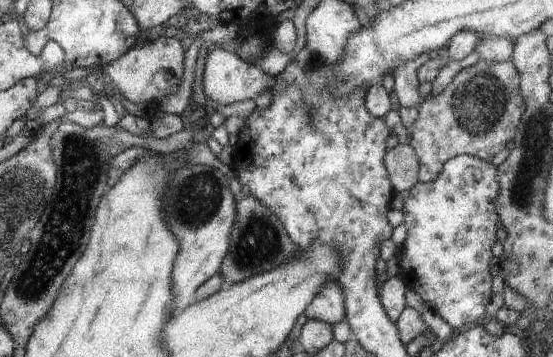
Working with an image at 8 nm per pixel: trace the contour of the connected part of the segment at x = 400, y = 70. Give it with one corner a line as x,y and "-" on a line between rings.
429,54
418,55
416,59
412,61
406,61
402,63
400,67
394,69
394,90
396,97
402,107
410,109
410,107
416,107
423,98
418,91
419,81
417,80
417,69
426,63
430,58

